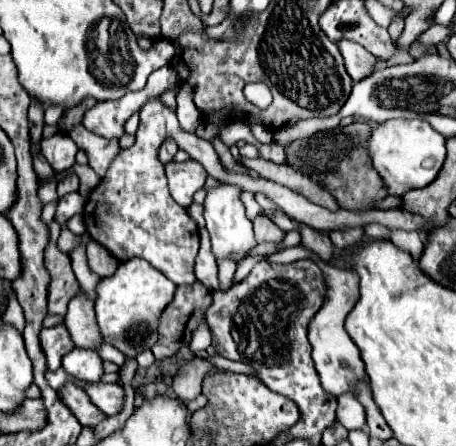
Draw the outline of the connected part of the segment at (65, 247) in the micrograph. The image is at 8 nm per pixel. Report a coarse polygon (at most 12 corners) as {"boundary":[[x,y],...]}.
{"boundary":[[62,228],[58,238],[60,252],[70,254],[80,236]]}

